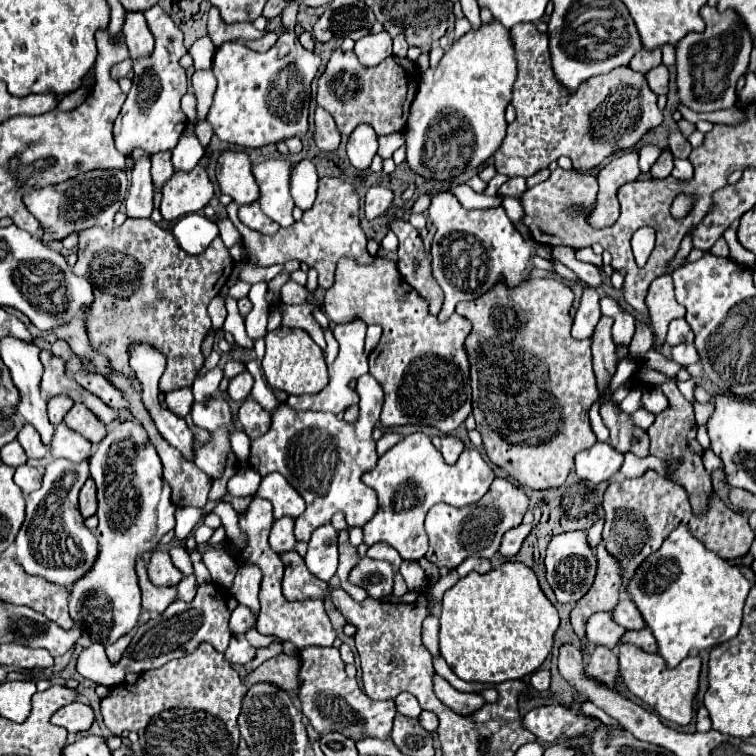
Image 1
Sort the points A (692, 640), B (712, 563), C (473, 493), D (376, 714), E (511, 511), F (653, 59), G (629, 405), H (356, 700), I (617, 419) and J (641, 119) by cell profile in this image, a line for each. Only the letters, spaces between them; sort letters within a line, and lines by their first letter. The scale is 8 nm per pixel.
A B
C
D H
E
F
G
I
J

